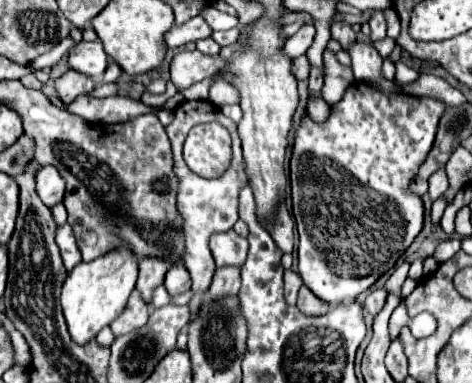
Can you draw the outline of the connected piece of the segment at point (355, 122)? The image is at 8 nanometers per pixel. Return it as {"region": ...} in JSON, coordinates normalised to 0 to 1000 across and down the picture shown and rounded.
{"region":[[[746,217],[729,253],[699,279],[699,300],[686,321],[669,321],[657,311],[657,300],[644,300],[636,316],[636,332],[623,347],[623,379],[619,379],[619,415],[614,415],[614,483],[619,483],[619,551],[623,572],[631,587],[636,608],[636,634],[631,634],[631,713],[644,734],[644,744],[674,770],[682,786],[695,786],[703,802],[716,796],[720,786],[754,786],[754,775],[775,760],[784,744],[801,734],[805,718],[814,718],[822,702],[839,692],[847,666],[873,640],[873,629],[886,619],[886,608],[898,593],[898,530],[881,504],[869,504],[869,473],[881,462],[886,436],[894,420],[907,410],[919,358],[924,358],[924,332],[928,316],[941,295],[945,274],[932,258],[915,253],[886,253],[886,248],[860,248],[852,253],[818,253],[818,243],[801,243],[801,232],[784,232],[780,222],[754,222]]]}

